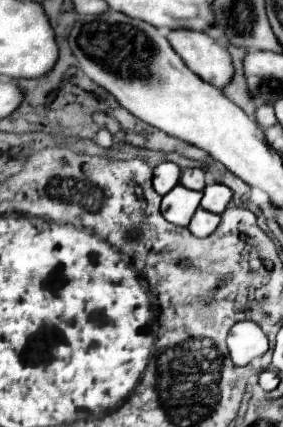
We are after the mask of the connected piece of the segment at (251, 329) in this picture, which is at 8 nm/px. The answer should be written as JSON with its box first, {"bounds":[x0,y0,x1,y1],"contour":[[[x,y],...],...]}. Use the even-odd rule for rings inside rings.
{"bounds":[227,322,267,366],"contour":[[[237,322],[227,336],[229,356],[235,366],[247,366],[267,352],[267,336],[255,322]]]}

